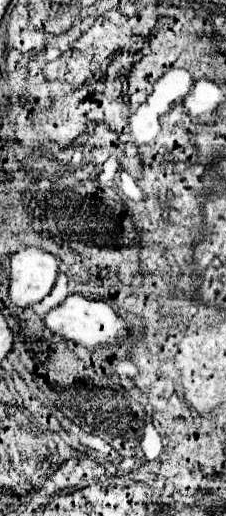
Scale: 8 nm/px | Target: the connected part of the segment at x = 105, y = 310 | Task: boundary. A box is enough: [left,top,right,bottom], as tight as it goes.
[45,295,129,351]

